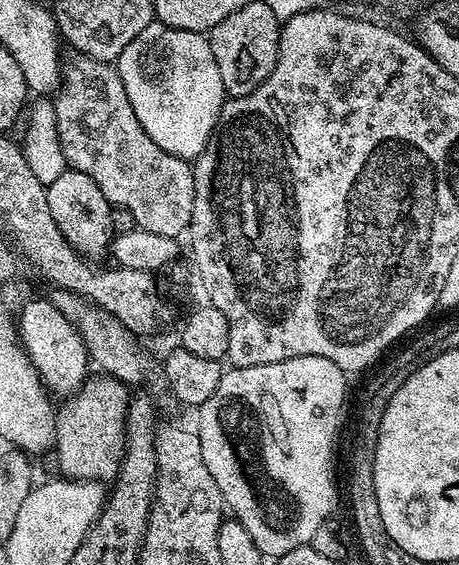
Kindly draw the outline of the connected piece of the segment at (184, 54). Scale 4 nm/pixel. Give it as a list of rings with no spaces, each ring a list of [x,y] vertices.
[[[154,20],[125,46],[115,65],[149,138],[174,156],[198,157],[207,148],[227,99],[210,39],[204,33],[177,30]]]

